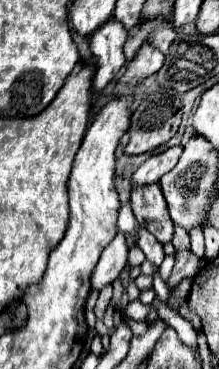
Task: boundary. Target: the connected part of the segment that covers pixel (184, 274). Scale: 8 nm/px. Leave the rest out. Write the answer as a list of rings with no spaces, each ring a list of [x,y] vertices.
[[[178,250],[176,252],[176,264],[172,268],[172,274],[168,278],[168,288],[174,290],[182,280],[192,280],[200,270],[200,258],[190,250]]]

